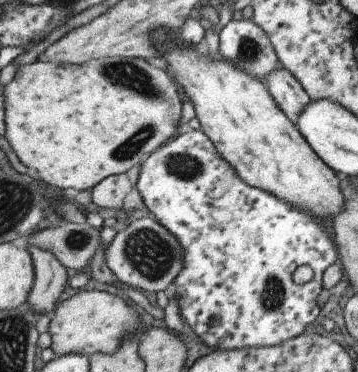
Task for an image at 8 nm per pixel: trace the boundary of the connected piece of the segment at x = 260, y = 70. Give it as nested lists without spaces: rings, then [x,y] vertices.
[[[230,20],[218,34],[218,53],[238,69],[263,80],[263,76],[278,66],[266,34],[251,20]]]

